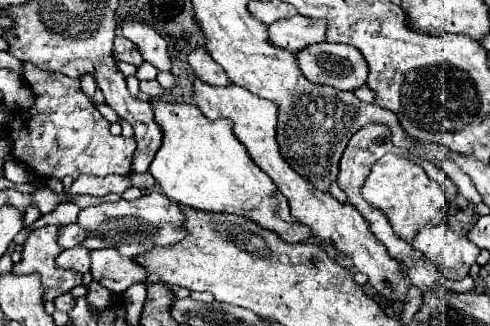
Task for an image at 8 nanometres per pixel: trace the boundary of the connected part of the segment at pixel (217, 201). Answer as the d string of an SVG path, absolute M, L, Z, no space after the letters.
M162 100L148 102L152 104L154 120L164 134L162 146L158 148L148 172L158 180L170 200L198 210L244 214L262 228L278 232L288 244L298 244L310 238L310 230L298 222L296 232L290 232L294 220L290 216L288 200L274 186L270 176L250 160L244 144L234 136L234 124L226 118L206 120L194 104L172 104Z

